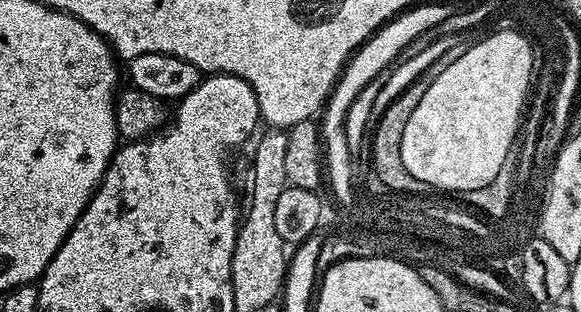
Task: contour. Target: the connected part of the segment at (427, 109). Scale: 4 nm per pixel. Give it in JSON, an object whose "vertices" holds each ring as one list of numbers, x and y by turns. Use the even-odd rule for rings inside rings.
{"vertices":[[495,31,476,43,470,46,469,52,462,51,428,87,403,129,403,166,419,178,419,182,429,183,445,194,477,190,489,180,489,176,498,172,502,157,506,157,512,139,519,134,520,128,517,127,523,121,523,88,528,86,533,75,532,46,523,34]]}

